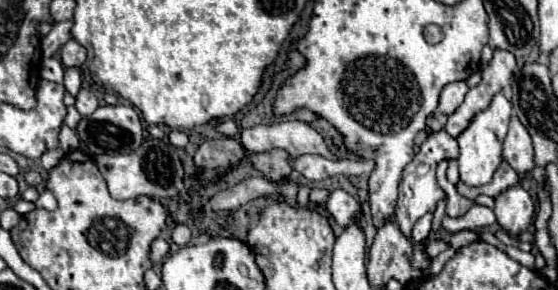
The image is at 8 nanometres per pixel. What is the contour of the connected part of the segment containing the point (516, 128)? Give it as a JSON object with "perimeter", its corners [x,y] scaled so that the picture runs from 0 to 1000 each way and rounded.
{"perimeter":[[[918,400],[914,407],[914,448],[903,483],[903,552],[932,600],[953,593],[957,566],[957,510],[953,510],[953,476],[946,448],[935,434],[935,421]]]}

